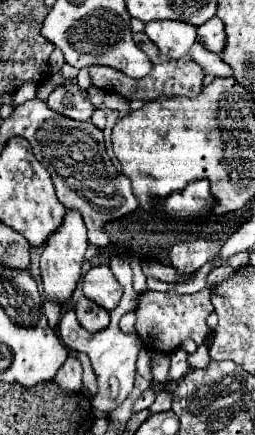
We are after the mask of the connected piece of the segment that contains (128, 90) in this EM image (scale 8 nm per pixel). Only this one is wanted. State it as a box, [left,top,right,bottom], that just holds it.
[89,32,205,100]

